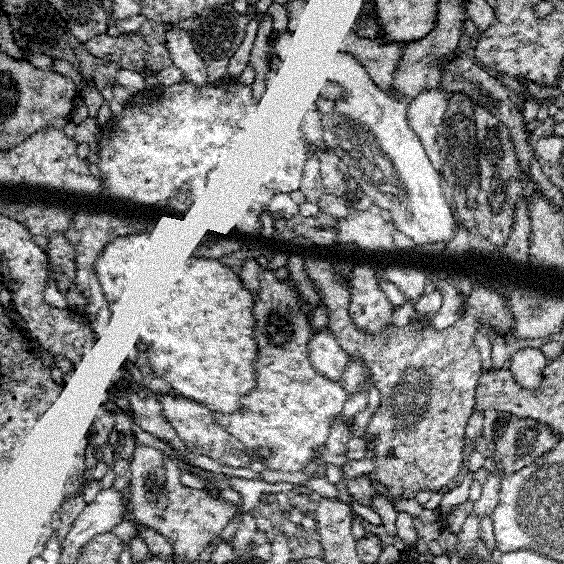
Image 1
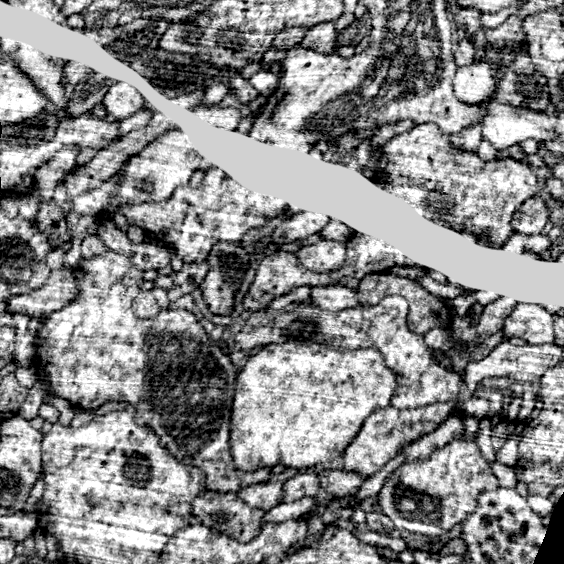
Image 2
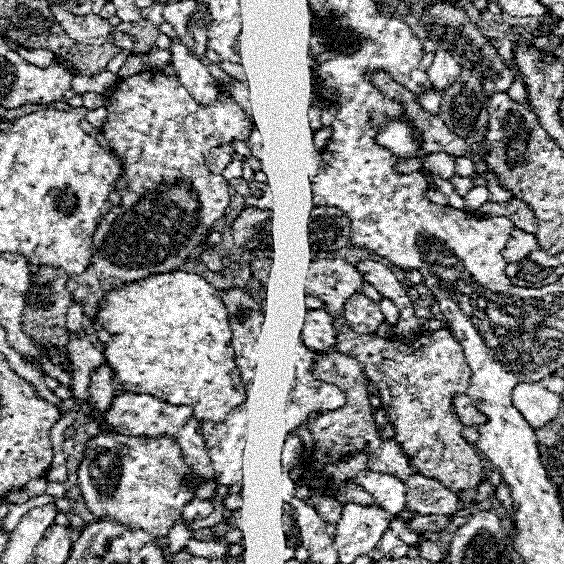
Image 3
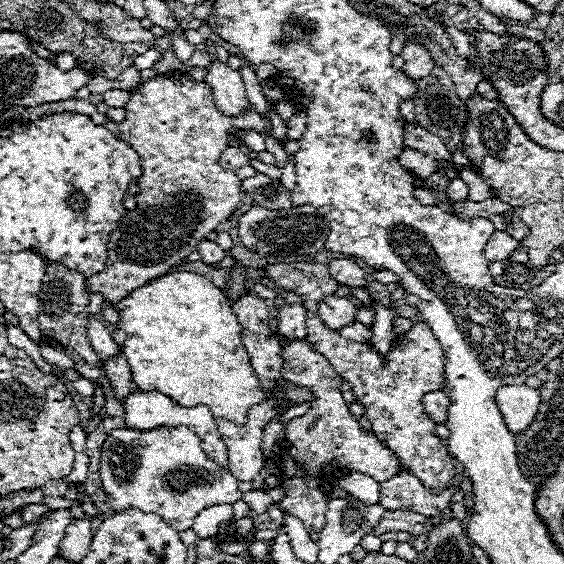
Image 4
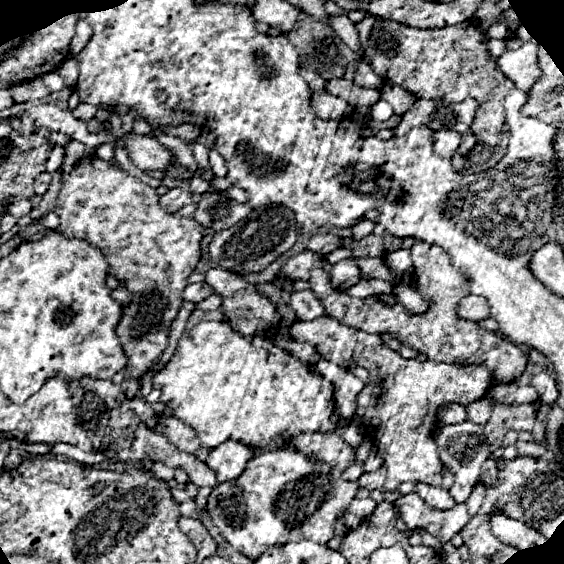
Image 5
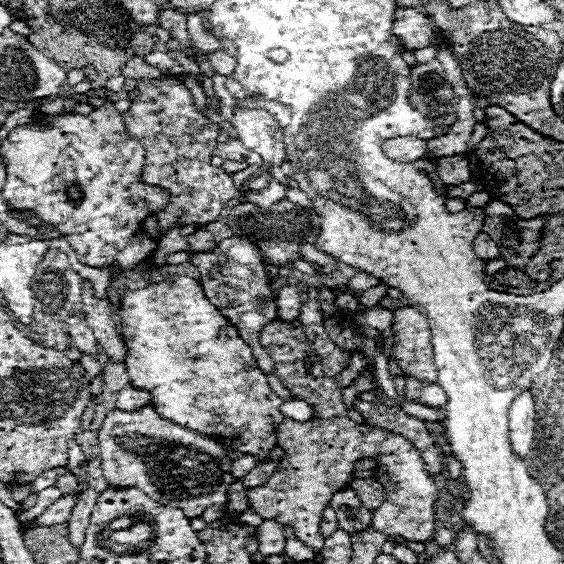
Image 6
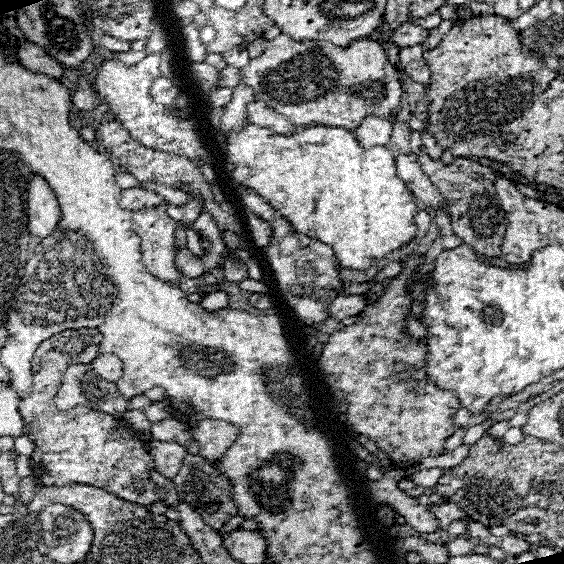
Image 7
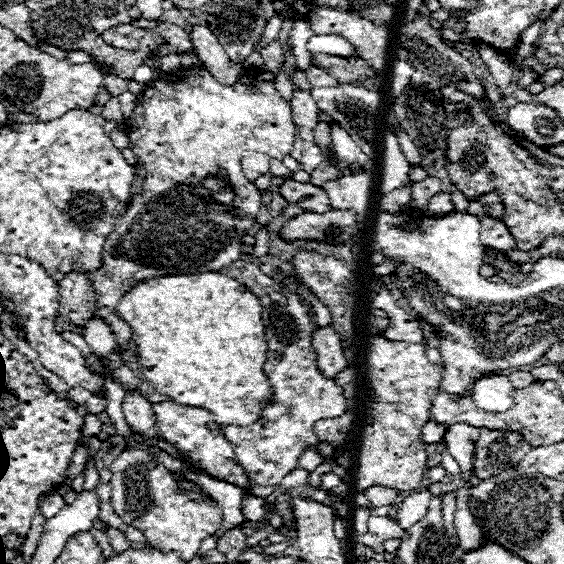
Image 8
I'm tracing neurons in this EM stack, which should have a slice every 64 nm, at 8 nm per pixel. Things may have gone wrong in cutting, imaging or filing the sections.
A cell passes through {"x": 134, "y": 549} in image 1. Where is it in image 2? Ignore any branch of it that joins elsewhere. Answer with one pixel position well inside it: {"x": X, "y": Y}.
{"x": 457, "y": 545}

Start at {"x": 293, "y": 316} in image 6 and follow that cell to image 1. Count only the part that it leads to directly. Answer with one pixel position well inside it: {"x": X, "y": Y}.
{"x": 327, "y": 359}

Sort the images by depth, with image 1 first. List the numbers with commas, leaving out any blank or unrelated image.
1, 8, 2, 3, 4, 5, 7, 6

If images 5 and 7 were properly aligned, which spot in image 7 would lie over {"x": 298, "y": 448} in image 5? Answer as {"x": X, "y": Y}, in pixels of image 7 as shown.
{"x": 292, "y": 124}

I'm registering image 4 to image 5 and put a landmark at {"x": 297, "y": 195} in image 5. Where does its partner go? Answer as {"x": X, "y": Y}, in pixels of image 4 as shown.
{"x": 340, "y": 215}

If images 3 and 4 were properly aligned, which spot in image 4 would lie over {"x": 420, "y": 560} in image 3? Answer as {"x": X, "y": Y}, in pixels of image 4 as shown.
{"x": 395, "y": 560}

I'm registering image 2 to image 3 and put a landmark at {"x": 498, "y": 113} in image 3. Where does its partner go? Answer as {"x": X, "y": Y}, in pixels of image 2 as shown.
{"x": 182, "y": 44}

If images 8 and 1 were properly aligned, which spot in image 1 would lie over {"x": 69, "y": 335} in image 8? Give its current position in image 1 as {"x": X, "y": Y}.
{"x": 54, "y": 297}

